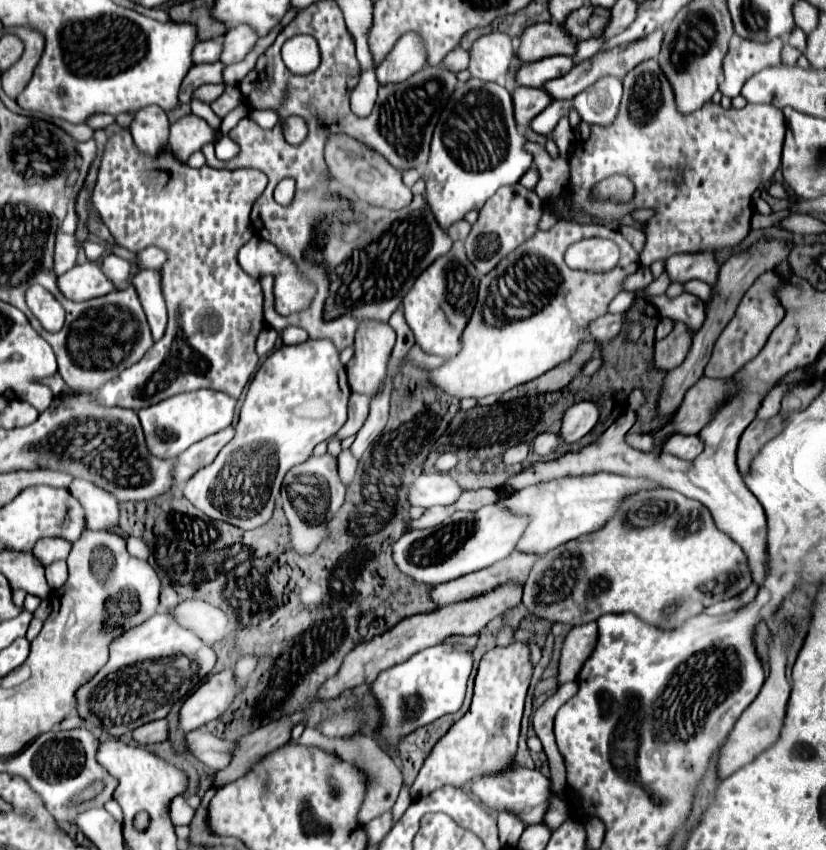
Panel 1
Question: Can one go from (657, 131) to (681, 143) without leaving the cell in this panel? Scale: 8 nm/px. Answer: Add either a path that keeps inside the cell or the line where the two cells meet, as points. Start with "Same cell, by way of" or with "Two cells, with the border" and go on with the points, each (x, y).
Same cell, by way of (666, 144)

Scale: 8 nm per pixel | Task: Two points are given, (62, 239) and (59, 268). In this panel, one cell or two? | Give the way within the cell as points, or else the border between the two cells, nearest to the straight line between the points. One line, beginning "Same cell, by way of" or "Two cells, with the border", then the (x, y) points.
Same cell, by way of (67, 264)

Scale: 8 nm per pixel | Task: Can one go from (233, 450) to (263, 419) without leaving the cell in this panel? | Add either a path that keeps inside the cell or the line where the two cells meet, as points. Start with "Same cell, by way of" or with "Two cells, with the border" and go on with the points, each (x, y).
Same cell, by way of (254, 437)

